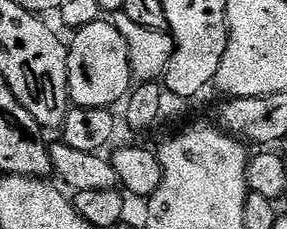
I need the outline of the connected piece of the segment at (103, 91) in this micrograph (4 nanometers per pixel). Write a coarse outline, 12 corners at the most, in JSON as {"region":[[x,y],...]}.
{"region":[[100,19],[69,43],[70,99],[110,108],[131,91],[127,42]]}

